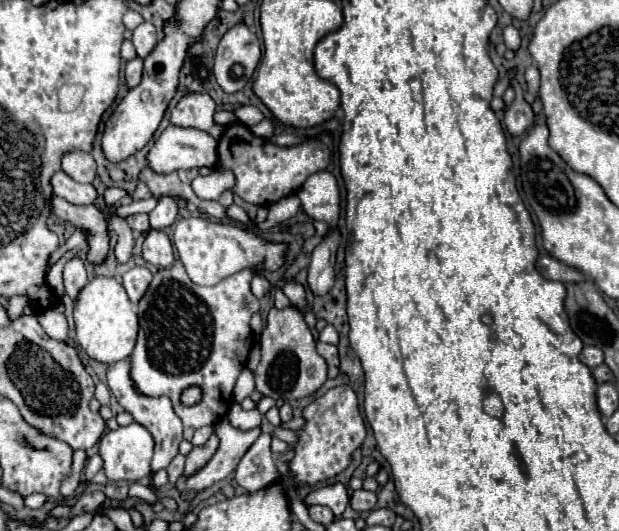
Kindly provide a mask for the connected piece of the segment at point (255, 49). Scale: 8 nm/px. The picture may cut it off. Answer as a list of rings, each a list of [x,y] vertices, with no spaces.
[[[244,23],[234,25],[220,39],[214,55],[214,77],[226,93],[240,91],[260,61],[260,41]]]

